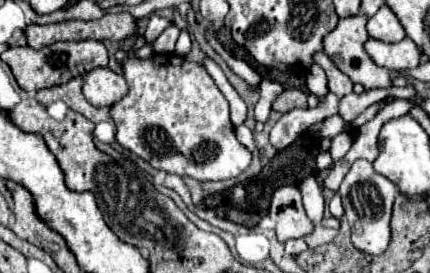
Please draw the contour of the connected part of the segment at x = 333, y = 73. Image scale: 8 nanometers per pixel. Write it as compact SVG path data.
M324 52L314 54L314 62L324 68L326 76L328 76L328 88L330 88L338 98L342 98L342 96L346 96L346 94L352 92L352 86L354 86L352 80L350 80L348 76L344 76Z

